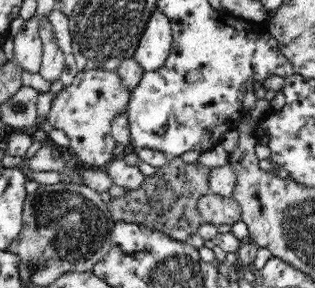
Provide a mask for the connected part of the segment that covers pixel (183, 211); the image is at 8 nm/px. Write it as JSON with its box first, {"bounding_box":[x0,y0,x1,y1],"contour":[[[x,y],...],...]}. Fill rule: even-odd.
{"bounding_box":[108,157,212,242],"contour":[[[172,157],[157,174],[149,176],[145,185],[136,190],[126,190],[126,195],[112,198],[108,210],[113,221],[137,223],[157,229],[180,242],[188,242],[192,233],[197,232],[204,221],[197,211],[197,201],[201,195],[210,193],[208,177],[212,169],[199,162],[183,163],[182,159]]]}

